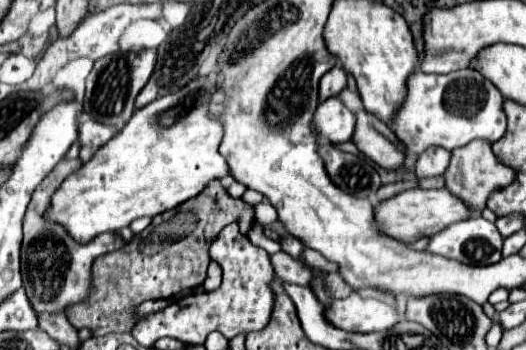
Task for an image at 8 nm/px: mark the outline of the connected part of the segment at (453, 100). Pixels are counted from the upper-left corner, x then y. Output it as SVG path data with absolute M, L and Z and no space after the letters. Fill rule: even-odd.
M465 68L449 74L425 74L421 70L407 78L407 98L403 106L391 118L391 130L405 144L407 166L405 172L413 172L419 154L425 148L439 146L445 150L455 150L469 144L475 138L497 142L507 128L507 118L503 112L503 96L495 86L485 80L477 70Z

